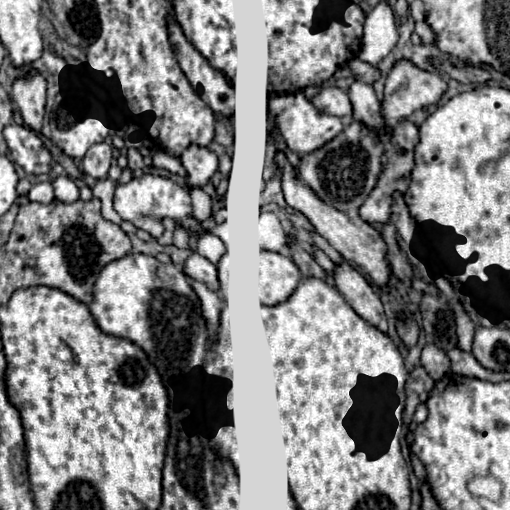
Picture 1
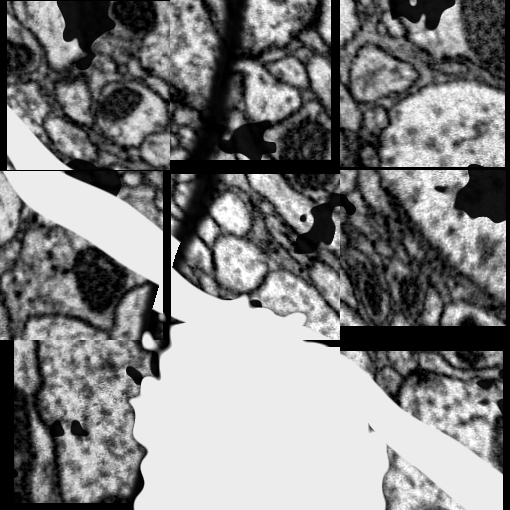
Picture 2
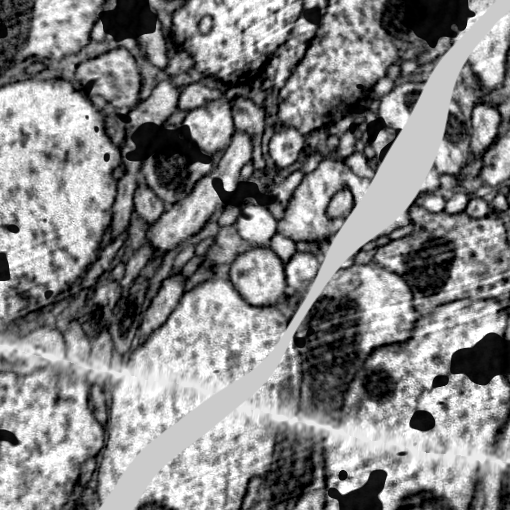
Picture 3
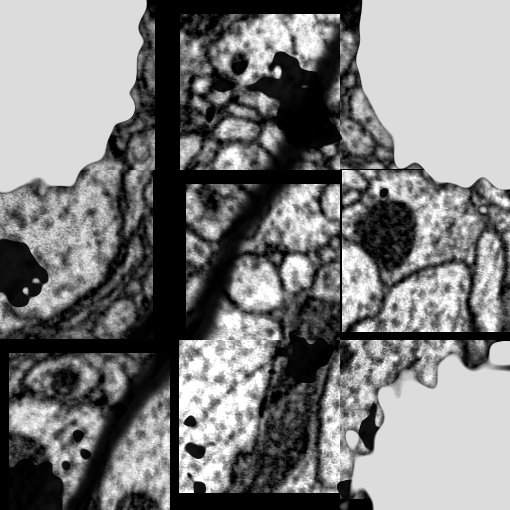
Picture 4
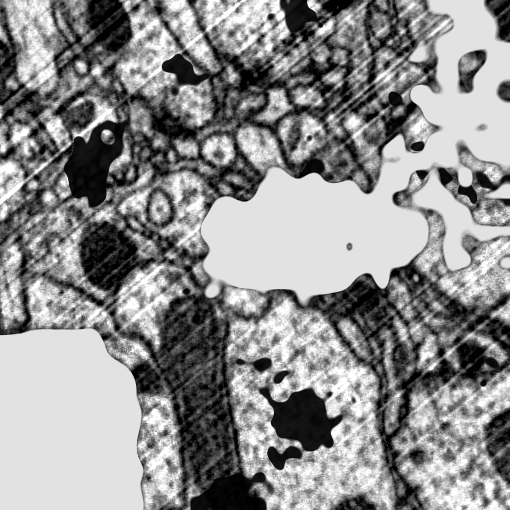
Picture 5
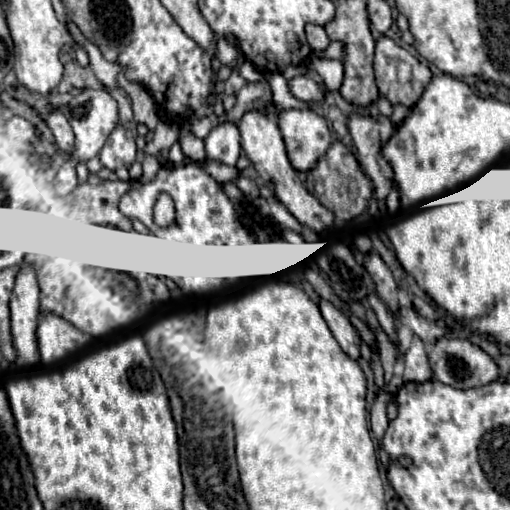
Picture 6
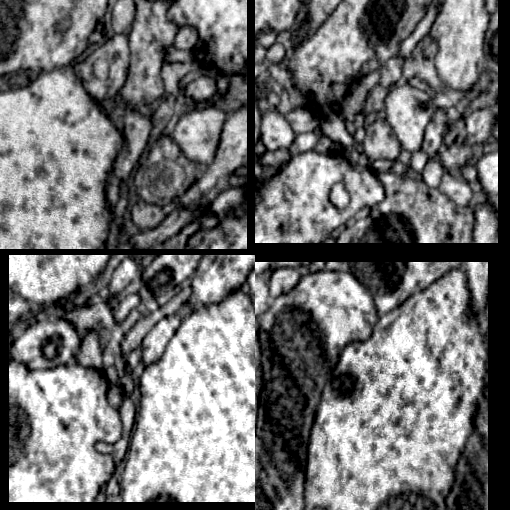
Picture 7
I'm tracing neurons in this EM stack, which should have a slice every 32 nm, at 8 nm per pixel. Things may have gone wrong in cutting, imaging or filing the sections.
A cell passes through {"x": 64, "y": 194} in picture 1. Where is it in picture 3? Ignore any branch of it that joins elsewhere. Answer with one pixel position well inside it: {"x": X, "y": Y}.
{"x": 456, "y": 204}

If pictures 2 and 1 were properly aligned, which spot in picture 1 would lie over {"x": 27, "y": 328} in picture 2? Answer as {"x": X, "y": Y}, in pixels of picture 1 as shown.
{"x": 12, "y": 299}

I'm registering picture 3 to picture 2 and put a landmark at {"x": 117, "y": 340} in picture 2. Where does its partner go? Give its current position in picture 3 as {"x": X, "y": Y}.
{"x": 430, "y": 334}

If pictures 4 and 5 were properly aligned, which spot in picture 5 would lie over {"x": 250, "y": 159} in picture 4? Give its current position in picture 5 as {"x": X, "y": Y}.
{"x": 297, "y": 126}

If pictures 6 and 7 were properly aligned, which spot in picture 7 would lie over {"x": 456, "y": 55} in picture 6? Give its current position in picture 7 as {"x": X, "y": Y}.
{"x": 48, "y": 50}

